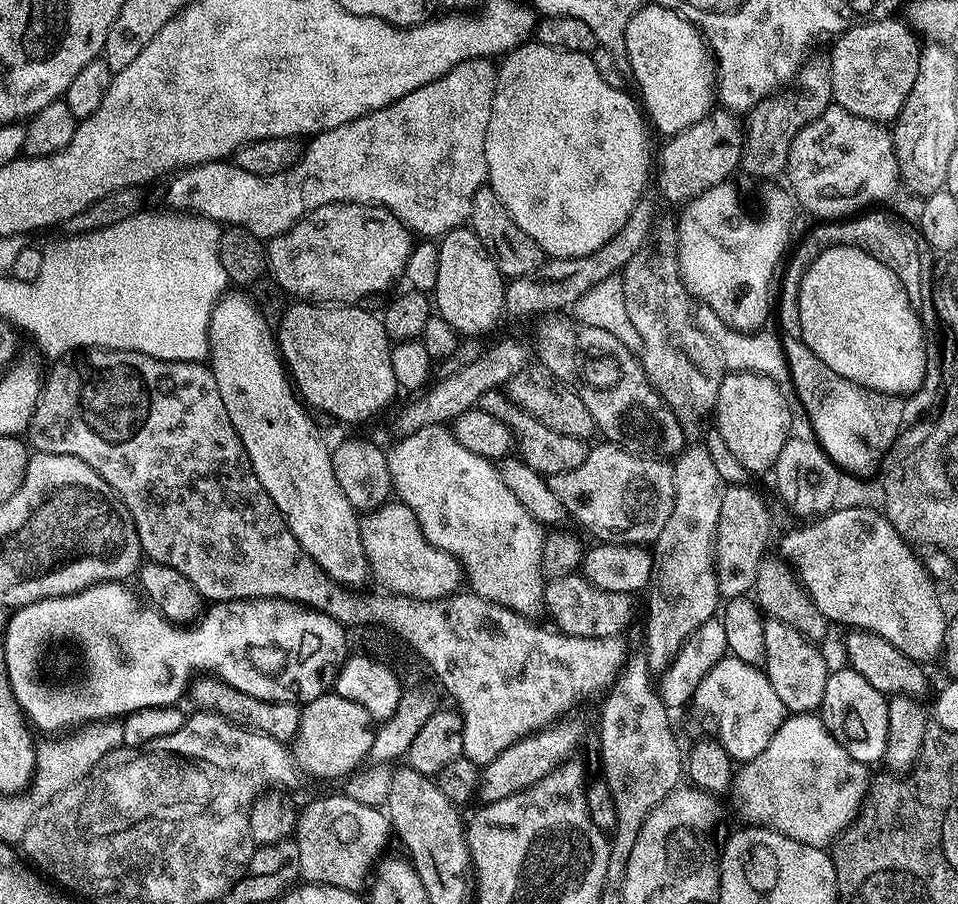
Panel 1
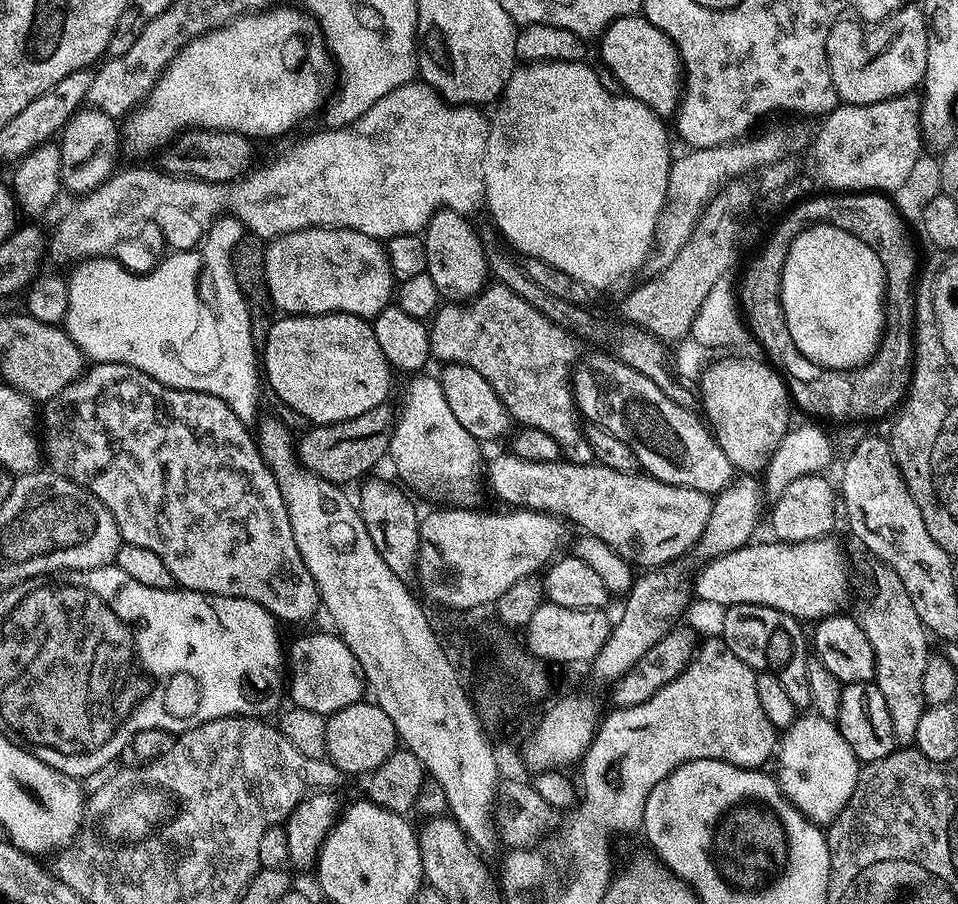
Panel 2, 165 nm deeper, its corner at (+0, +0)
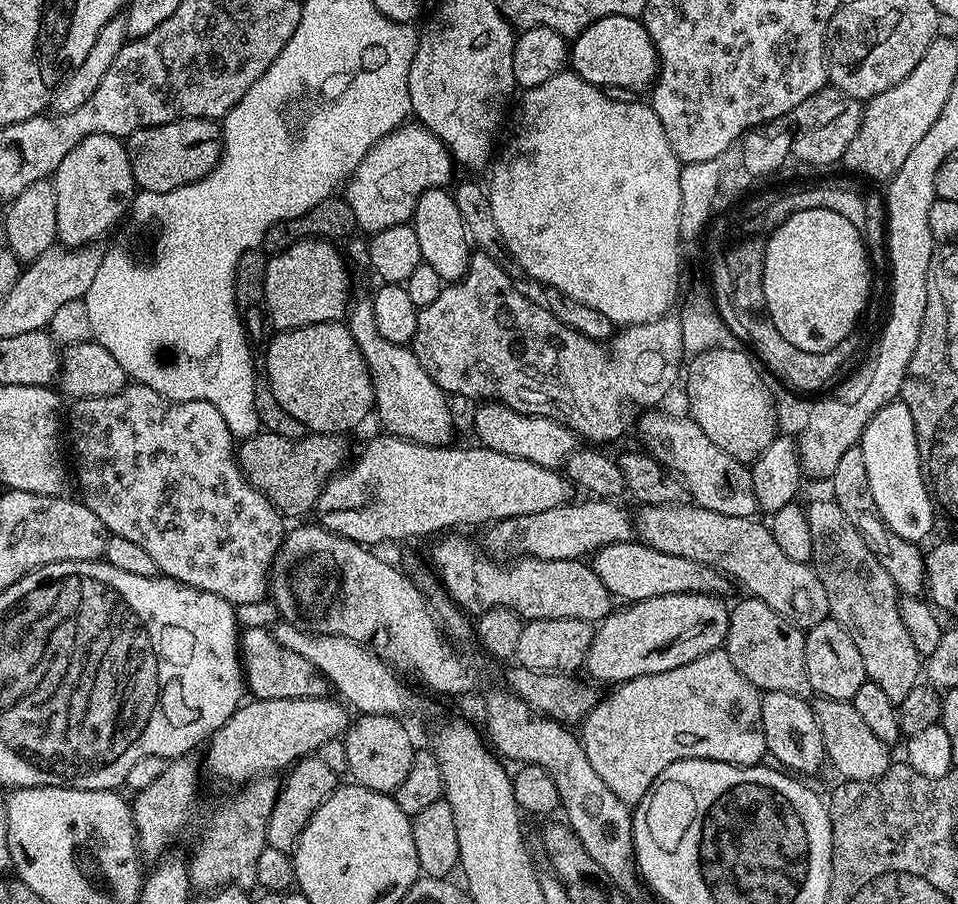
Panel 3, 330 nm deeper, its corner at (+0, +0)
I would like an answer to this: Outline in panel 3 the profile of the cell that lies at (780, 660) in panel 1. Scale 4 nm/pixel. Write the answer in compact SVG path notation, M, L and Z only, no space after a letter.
M743 598L731 605L728 613L728 633L722 648L730 662L738 666L738 674L746 678L761 693L785 692L805 698L813 695L810 678L806 674L805 633L793 621L770 610L764 600Z

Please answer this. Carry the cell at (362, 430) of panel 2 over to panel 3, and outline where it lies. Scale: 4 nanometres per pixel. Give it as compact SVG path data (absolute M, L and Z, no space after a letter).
M261 430L250 438L239 441L238 459L244 470L244 475L260 493L271 502L285 517L304 516L313 511L320 491L327 486L328 481L349 463L348 444L340 434L304 434L301 440L291 440L288 436L279 436L276 432Z

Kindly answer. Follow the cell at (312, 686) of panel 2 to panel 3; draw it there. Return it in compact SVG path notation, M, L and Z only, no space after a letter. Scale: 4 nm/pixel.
M245 628L240 636L240 663L244 665L244 683L257 700L266 698L318 698L328 696L330 683L301 654L288 650L272 636L268 628Z

